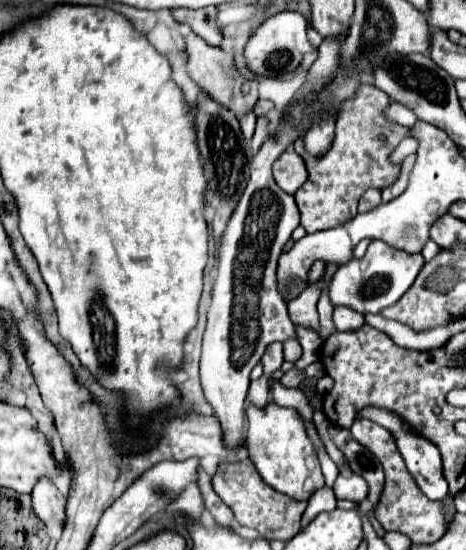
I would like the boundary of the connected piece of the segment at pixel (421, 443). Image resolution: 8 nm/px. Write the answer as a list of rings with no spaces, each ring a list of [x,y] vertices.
[[[363,408],[363,410],[357,414],[357,418],[367,418],[367,420],[371,420],[371,422],[375,422],[375,424],[387,428],[387,430],[393,434],[393,438],[395,438],[395,442],[397,442],[397,448],[399,448],[399,452],[401,452],[401,456],[403,456],[403,460],[405,460],[409,472],[413,474],[413,478],[417,480],[419,488],[423,490],[423,494],[425,494],[429,500],[445,500],[445,498],[447,498],[449,486],[447,486],[447,480],[445,480],[443,474],[441,474],[441,456],[439,456],[439,450],[437,450],[437,446],[435,446],[433,442],[427,442],[427,438],[423,438],[421,434],[417,434],[417,432],[411,428],[411,424],[407,424],[401,416],[397,416],[395,412],[383,410],[383,408]]]

